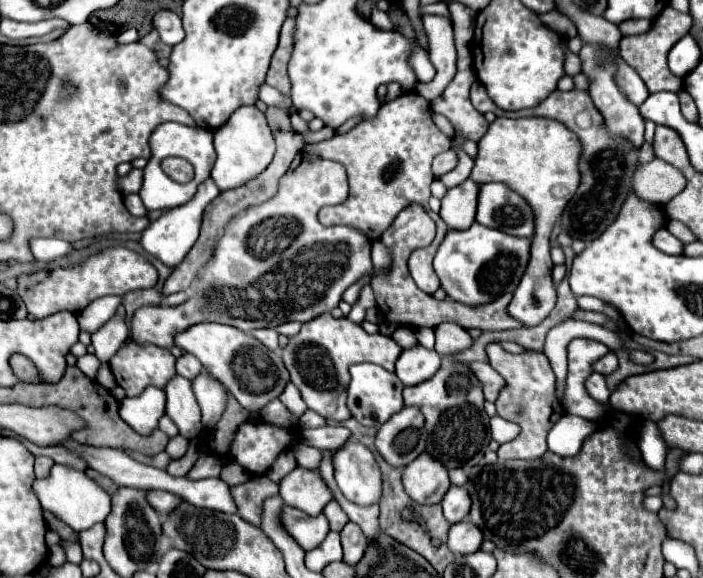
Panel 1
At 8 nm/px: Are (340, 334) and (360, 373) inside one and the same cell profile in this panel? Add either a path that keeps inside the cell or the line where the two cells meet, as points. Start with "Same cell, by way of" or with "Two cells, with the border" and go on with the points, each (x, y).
Two cells, with the border (352, 417), (346, 405), (347, 388), (350, 382), (349, 368), (353, 364), (373, 363), (382, 366), (389, 372), (394, 372)

